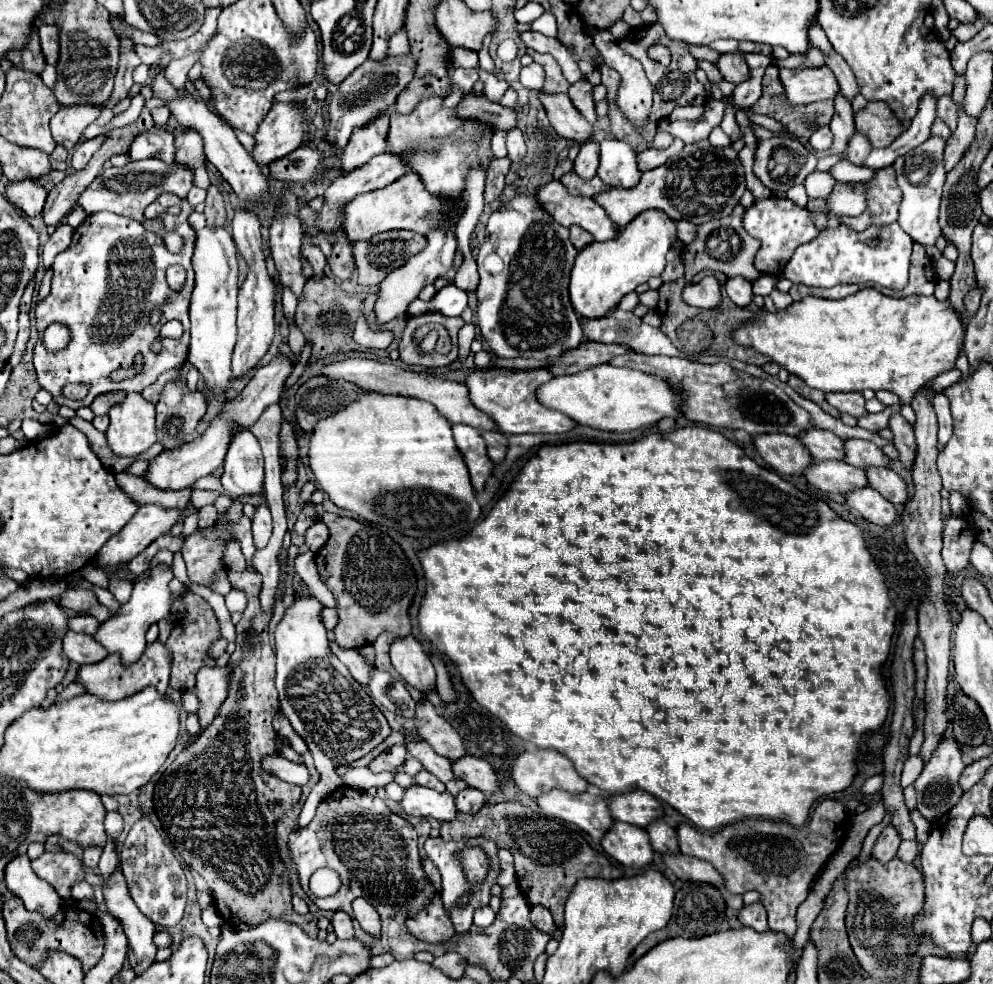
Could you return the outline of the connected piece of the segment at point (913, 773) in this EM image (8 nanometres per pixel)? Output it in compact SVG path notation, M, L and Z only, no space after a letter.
M910 756L910 758L906 760L906 764L904 764L902 778L900 778L900 786L902 786L902 788L910 786L920 772L922 772L922 758L920 758L920 756Z

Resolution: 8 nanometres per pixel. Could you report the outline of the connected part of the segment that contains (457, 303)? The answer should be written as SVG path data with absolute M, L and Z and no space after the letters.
M450 284L450 286L444 286L442 290L438 290L438 294L430 302L414 300L410 304L408 312L410 312L410 316L420 316L424 312L440 312L444 316L460 316L466 306L468 306L466 292L460 290L458 286Z

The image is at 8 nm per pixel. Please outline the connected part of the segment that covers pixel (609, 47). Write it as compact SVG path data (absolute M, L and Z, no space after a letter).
M598 30L598 34L594 36L594 46L600 50L604 64L621 76L617 106L632 122L644 122L652 108L654 90L644 74L642 64L620 50L610 32Z

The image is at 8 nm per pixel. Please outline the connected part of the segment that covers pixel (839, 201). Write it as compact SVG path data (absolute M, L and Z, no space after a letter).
M838 182L828 200L828 226L836 228L840 216L858 216L866 208L866 188L862 184Z

